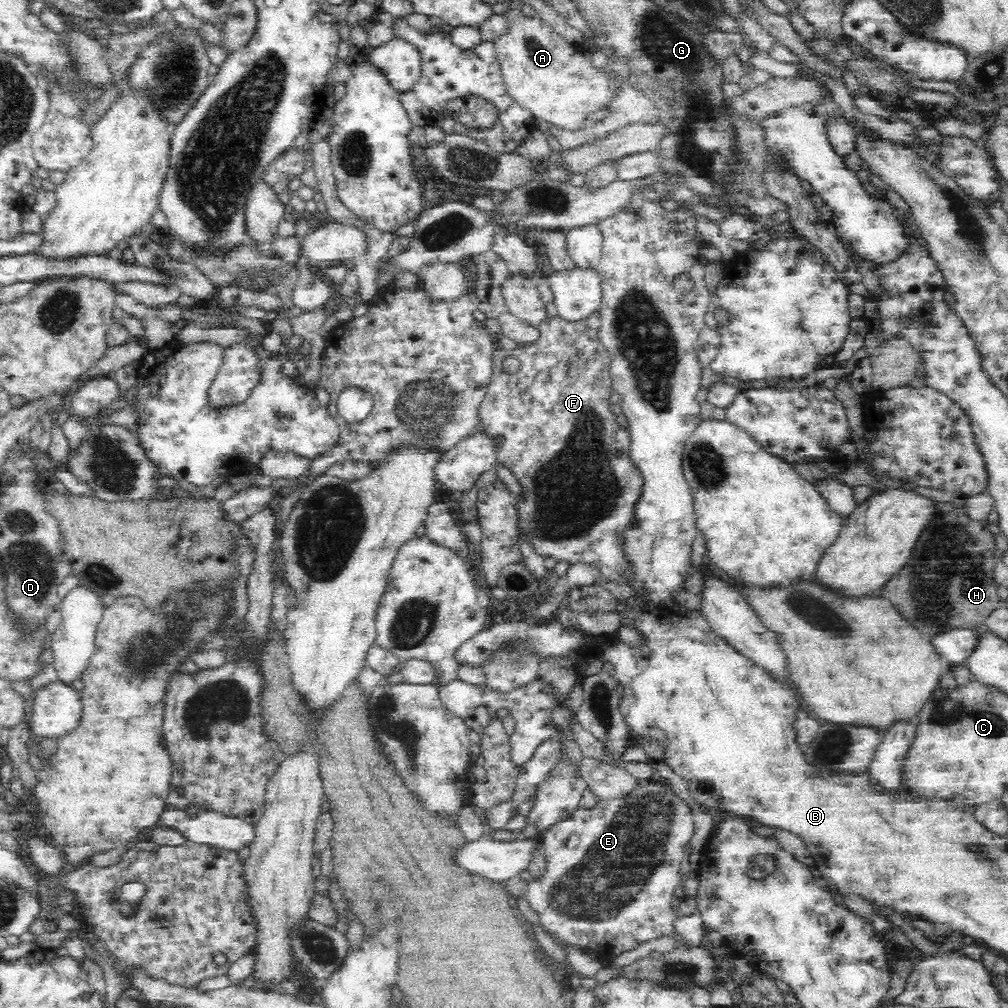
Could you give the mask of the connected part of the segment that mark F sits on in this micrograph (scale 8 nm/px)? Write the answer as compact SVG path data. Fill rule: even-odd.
M597 314L581 322L567 322L560 319L559 316L547 317L538 326L541 335L536 342L511 350L495 349L491 356L492 376L490 376L488 382L488 392L486 392L478 409L478 420L480 420L479 424L482 426L483 433L492 440L492 447L494 447L494 453L496 453L499 461L512 471L516 481L520 483L520 492L518 492L518 500L516 500L516 513L518 513L516 531L518 531L518 537L520 537L520 544L528 543L532 547L532 551L542 557L542 561L546 558L554 558L556 562L566 562L569 565L574 564L574 562L588 562L601 570L602 578L616 582L624 574L624 570L628 568L628 563L626 563L624 553L622 553L622 547L620 547L620 532L630 521L630 512L632 512L632 508L638 500L638 496L640 496L642 477L640 477L640 473L636 472L636 467L634 467L634 463L630 461L628 456L630 444L628 433L616 423L616 416L609 410L611 403L608 398L613 394L609 374L611 360L608 349L599 339L597 333L598 323L599 316ZM508 356L520 360L520 367L514 374L504 372L504 360Z

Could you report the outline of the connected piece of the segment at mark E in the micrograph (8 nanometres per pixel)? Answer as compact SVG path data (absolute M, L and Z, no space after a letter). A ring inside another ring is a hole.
M654 780L642 781L642 784L627 796L613 800L600 800L590 809L578 807L568 818L553 824L539 838L545 855L546 871L544 875L527 882L526 890L524 890L530 908L538 915L539 924L564 945L586 953L592 953L604 961L611 961L618 954L636 948L641 942L648 942L653 938L669 938L675 930L672 924L678 917L670 902L674 898L674 890L681 886L682 882L680 870L682 870L681 861L685 856L684 846L690 842L694 830L693 808L694 805L690 801L684 802L676 796L671 791L669 784L661 785Z

